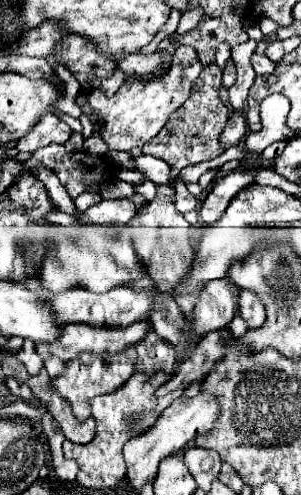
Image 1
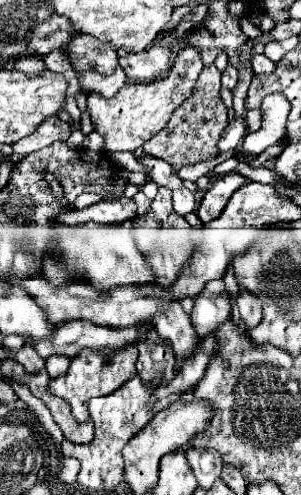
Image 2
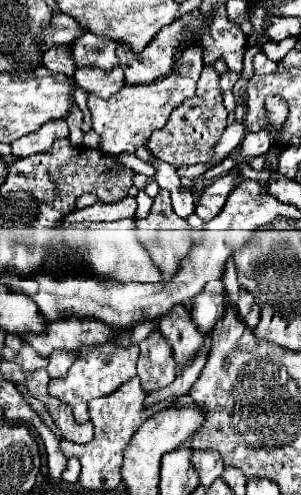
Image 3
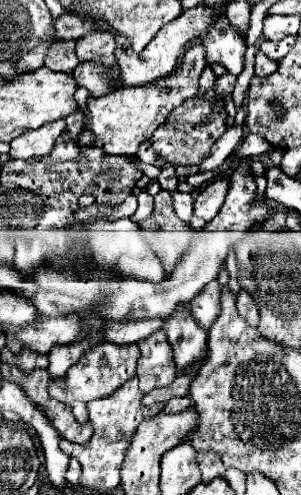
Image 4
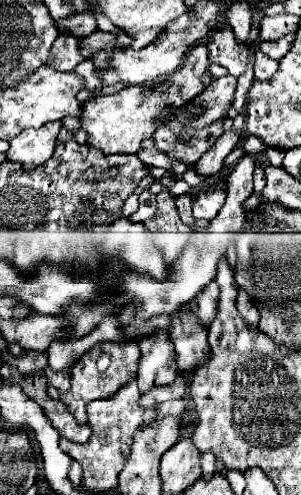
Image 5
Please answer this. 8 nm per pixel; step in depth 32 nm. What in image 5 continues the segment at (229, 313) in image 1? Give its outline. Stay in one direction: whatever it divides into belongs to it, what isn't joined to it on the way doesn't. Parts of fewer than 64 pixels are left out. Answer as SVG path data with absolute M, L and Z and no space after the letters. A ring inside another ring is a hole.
M214 280L208 288L204 288L204 290L190 302L190 310L198 316L200 324L206 326L206 328L212 324L212 320L214 320L216 314L218 314L218 296L220 296L220 290L218 290L218 284L216 284L216 280Z

